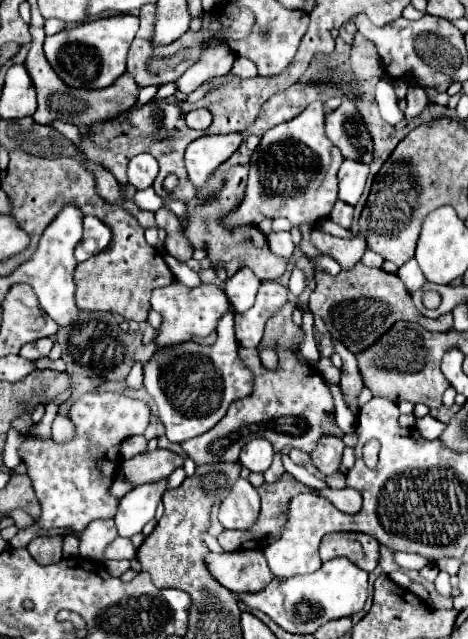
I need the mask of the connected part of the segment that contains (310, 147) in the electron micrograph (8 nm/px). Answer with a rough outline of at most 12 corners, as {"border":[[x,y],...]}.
{"border":[[324,104],[270,128],[226,230],[316,226],[344,158]]}

